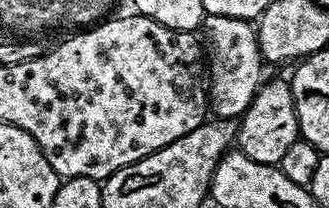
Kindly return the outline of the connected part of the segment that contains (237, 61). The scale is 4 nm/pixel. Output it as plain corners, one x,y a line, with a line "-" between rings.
207,17
200,27
208,51
208,106
218,120
238,120
263,81
264,59
258,50
258,31
250,22

